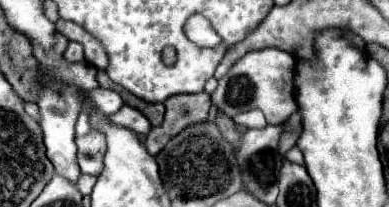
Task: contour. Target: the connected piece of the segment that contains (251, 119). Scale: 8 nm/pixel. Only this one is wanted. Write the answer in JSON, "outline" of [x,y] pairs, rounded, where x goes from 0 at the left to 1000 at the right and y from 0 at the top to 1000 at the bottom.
{"outline":[[[640,531],[640,541],[625,541],[625,551],[604,560],[599,580],[604,580],[604,599],[635,609],[635,618],[681,618],[681,609],[686,609],[681,560],[671,551],[671,531]]]}

